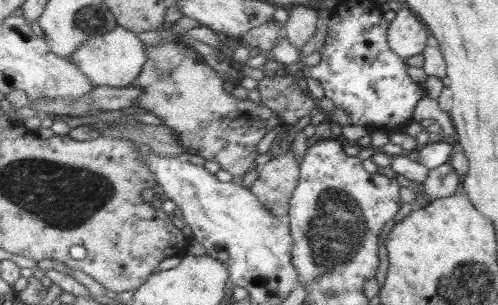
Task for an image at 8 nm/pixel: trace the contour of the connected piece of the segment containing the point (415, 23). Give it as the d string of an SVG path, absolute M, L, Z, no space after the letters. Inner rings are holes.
M407 6L389 22L387 40L390 50L403 59L422 53L429 36L427 26Z

